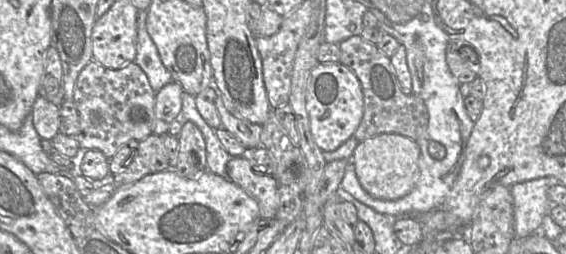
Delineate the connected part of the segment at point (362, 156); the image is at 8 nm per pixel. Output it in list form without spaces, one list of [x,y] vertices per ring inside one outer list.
[[[383,133],[361,141],[356,146],[350,162],[363,188],[382,200],[397,200],[414,188],[419,176],[420,147],[409,137]]]

